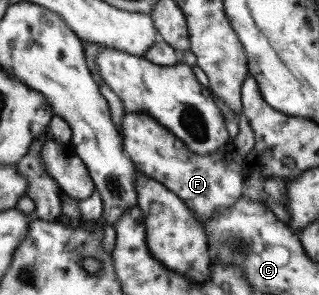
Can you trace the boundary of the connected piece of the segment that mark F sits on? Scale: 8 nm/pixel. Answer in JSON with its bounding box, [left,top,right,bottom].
[120,113,243,222]

